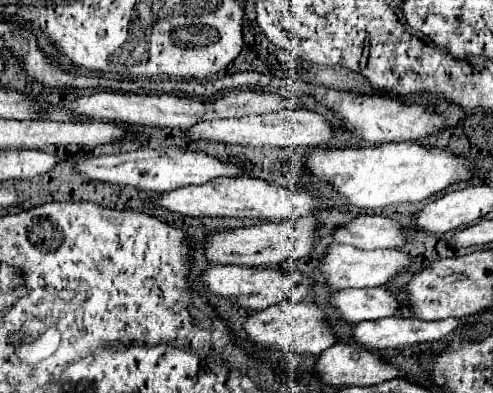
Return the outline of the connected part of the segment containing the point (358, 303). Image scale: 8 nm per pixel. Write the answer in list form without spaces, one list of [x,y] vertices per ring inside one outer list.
[[[384,286],[382,288],[334,290],[330,304],[334,310],[342,314],[342,318],[346,318],[352,324],[396,316],[400,310],[400,302]]]

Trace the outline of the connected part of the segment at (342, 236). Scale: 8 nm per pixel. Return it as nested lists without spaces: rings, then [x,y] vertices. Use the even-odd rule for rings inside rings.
[[[358,216],[348,226],[334,232],[338,244],[352,244],[362,250],[402,248],[406,244],[404,226],[384,216]]]

